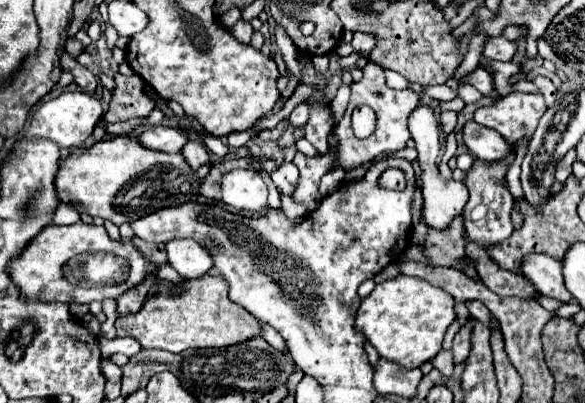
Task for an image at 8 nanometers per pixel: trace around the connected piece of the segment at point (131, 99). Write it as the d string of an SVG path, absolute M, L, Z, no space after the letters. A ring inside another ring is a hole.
M115 76L115 90L107 114L107 122L123 122L127 118L149 116L155 102L145 96L143 80L139 76Z

